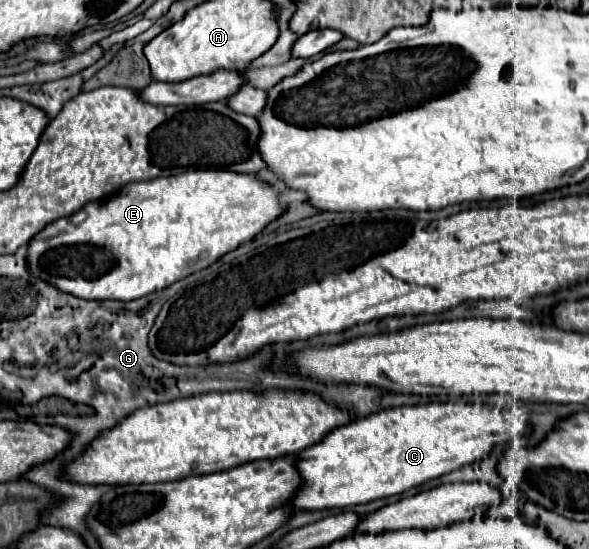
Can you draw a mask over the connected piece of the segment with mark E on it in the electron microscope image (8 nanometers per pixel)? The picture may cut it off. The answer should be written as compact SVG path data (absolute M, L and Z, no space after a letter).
M185 171L181 175L157 177L145 183L129 183L117 195L87 203L81 211L57 219L37 233L29 243L29 269L61 291L81 299L131 301L153 291L167 289L175 281L213 265L225 253L231 253L241 243L251 241L285 211L287 207L281 205L279 193L271 183L255 175L241 175L233 171Z

